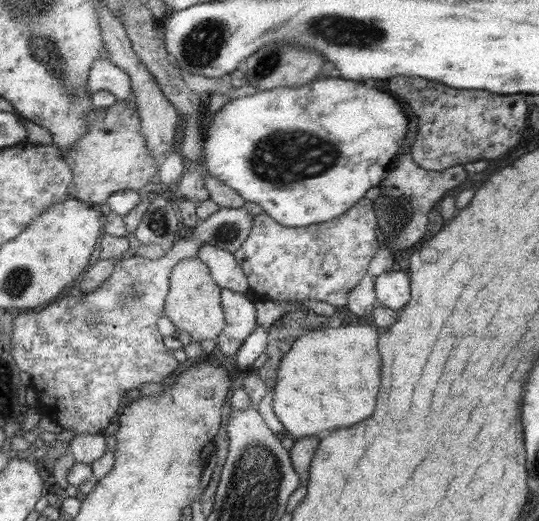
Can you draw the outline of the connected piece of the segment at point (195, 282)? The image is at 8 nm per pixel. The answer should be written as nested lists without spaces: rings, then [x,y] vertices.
[[[197,256],[177,261],[169,279],[164,315],[171,319],[178,332],[187,331],[192,341],[216,340],[226,328],[226,315],[222,306],[222,287],[214,280],[210,267]]]

